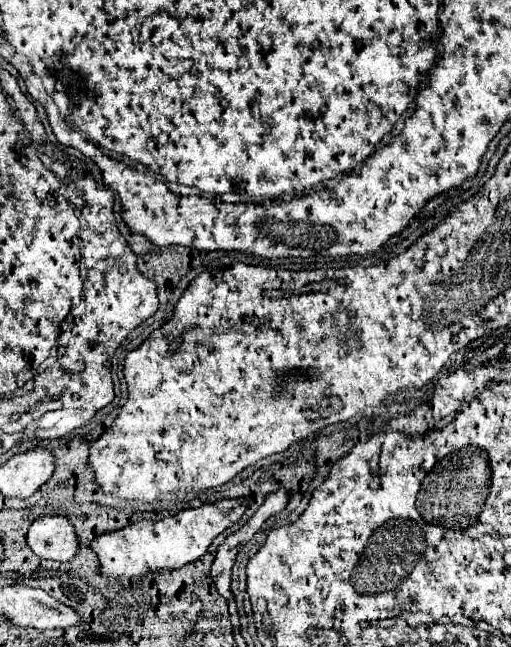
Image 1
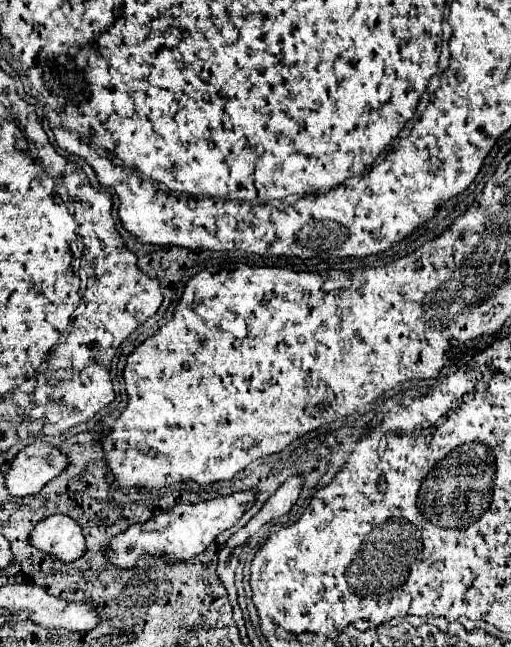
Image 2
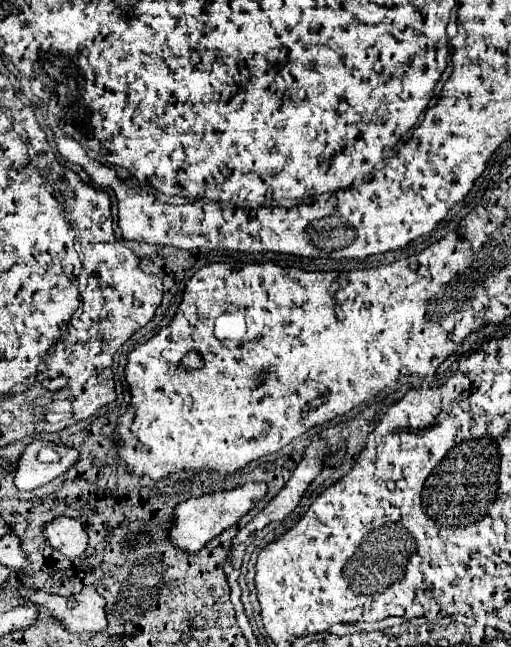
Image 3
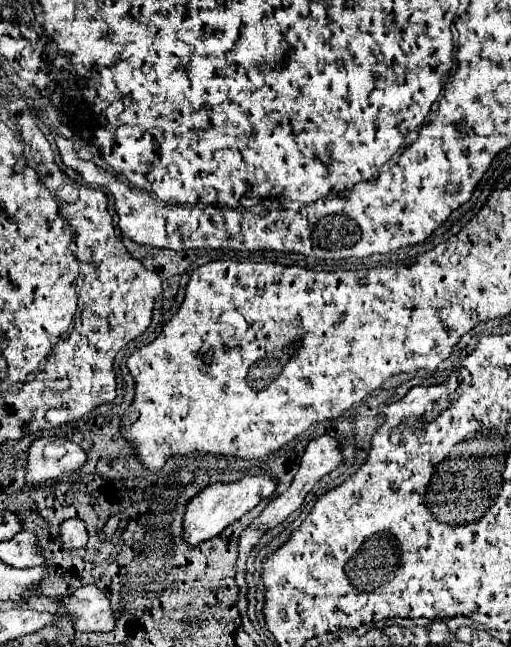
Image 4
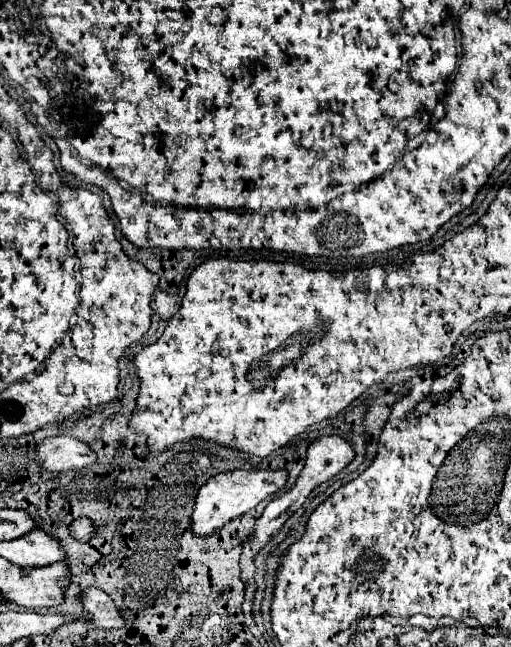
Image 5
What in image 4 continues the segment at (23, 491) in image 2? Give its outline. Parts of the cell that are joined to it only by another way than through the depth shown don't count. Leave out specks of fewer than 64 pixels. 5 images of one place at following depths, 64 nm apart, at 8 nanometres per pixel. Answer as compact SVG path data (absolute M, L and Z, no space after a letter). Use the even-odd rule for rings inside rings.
M36 438L28 450L24 482L28 486L44 484L46 480L78 470L84 462L86 452L78 444L64 438Z

